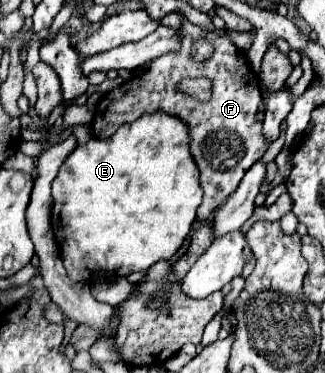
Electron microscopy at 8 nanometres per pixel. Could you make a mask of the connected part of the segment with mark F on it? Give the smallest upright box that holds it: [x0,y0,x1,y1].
[92,19,270,221]

